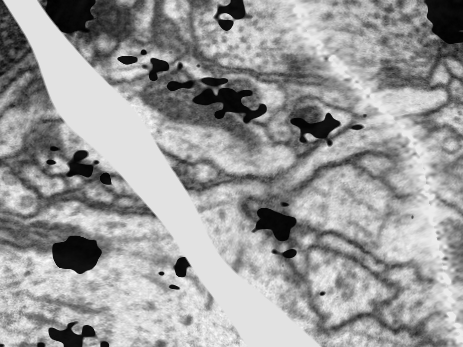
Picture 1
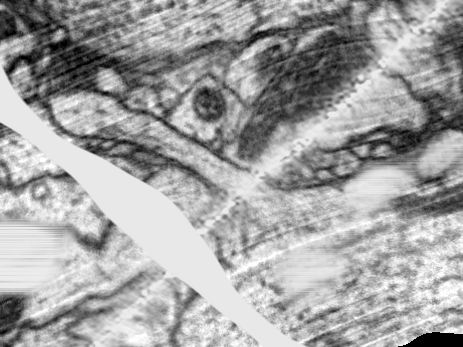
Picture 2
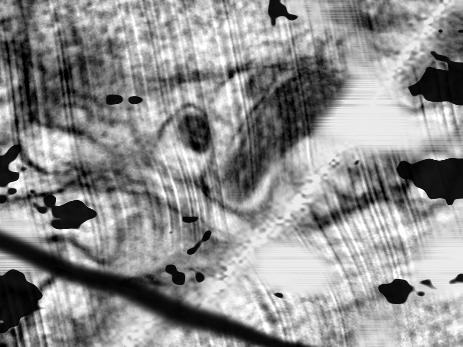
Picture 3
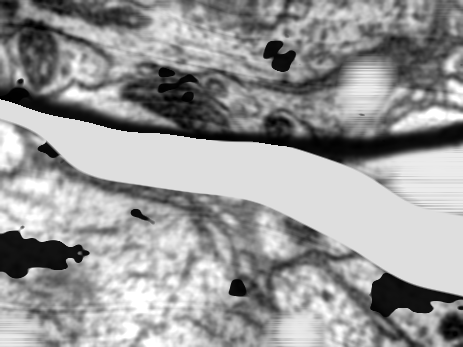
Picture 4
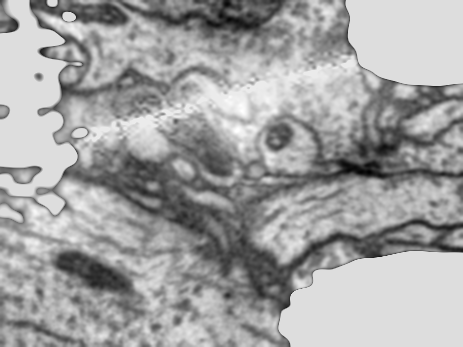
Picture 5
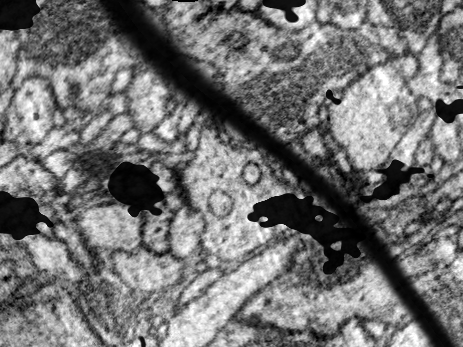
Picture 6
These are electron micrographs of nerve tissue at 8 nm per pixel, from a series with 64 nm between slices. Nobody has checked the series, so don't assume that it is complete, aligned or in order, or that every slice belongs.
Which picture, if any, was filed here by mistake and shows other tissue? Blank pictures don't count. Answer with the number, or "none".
6

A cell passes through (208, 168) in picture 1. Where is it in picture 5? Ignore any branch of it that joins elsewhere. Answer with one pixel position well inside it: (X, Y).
(183, 170)

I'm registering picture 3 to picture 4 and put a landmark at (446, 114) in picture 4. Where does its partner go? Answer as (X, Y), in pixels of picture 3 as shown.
(18, 132)

